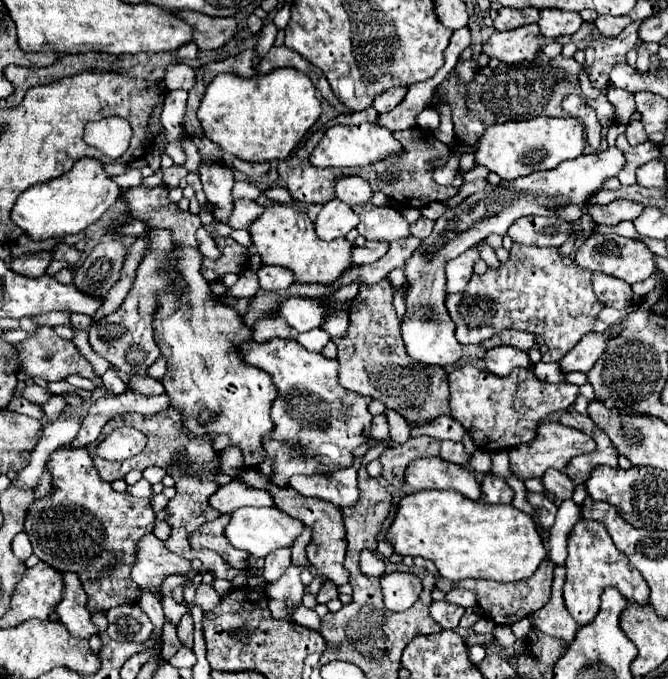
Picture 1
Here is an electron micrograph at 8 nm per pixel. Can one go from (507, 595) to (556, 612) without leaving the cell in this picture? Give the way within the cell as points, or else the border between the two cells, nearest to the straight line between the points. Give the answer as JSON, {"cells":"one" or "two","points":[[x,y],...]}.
{"cells":"two","points":[[530,617],[530,615],[538,612],[541,608],[545,607],[545,604],[550,602],[556,565]]}

